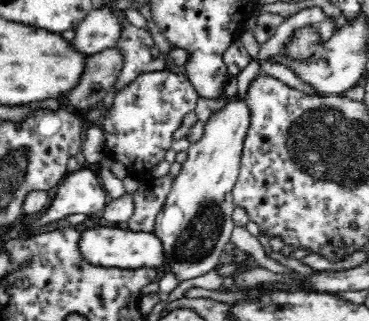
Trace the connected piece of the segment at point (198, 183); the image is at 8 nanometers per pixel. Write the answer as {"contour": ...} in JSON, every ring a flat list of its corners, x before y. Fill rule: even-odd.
{"contour":[[237,94,233,98,227,98,225,106,205,122,203,136,197,142,190,143,187,159,182,162,180,173,174,177,165,204,156,216,153,233,162,242,165,271,174,274,179,281,203,276,217,267,220,258,225,254,225,244,231,241,236,227,232,217,235,208,232,193,240,172,240,158,249,123,250,112,246,100,239,98]]}

